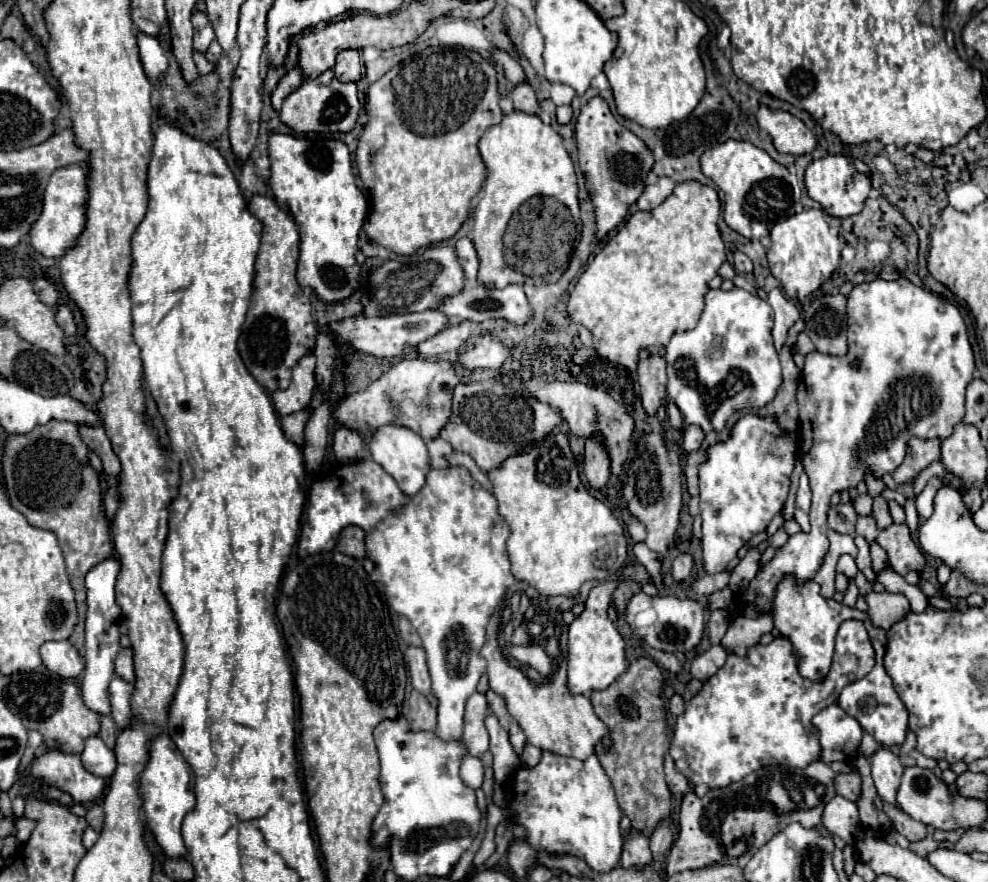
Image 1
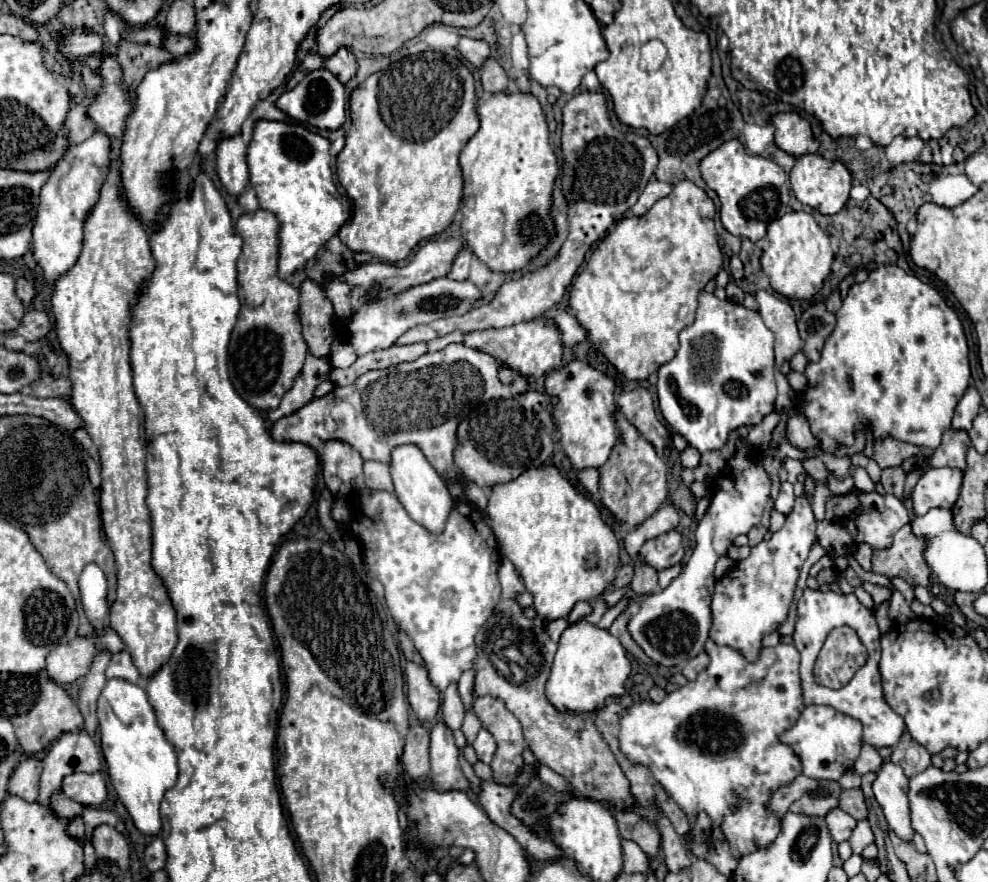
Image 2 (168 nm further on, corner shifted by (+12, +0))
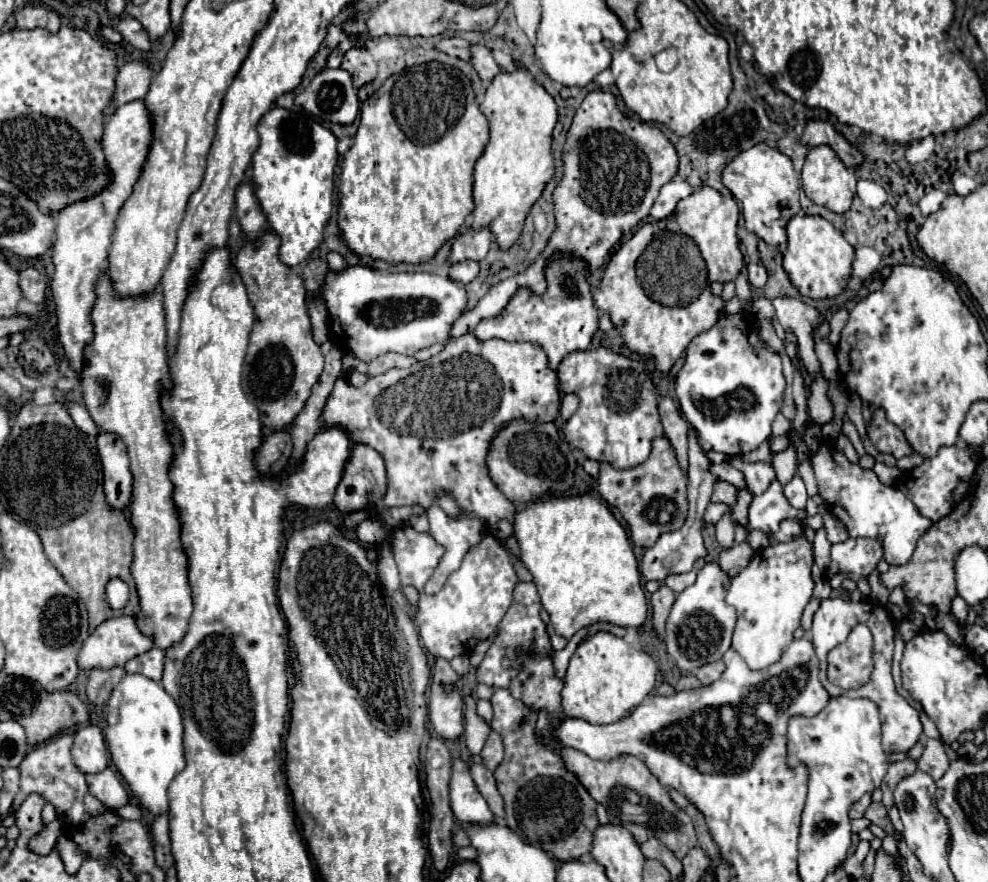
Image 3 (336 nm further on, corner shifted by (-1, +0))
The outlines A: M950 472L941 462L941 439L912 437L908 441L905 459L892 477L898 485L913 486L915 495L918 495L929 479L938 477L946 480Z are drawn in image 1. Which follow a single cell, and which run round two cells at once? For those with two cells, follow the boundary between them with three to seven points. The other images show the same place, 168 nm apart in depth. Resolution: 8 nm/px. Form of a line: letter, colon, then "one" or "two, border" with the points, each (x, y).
A: two, border (940, 460), (938, 459), (928, 465), (914, 480), (913, 485)

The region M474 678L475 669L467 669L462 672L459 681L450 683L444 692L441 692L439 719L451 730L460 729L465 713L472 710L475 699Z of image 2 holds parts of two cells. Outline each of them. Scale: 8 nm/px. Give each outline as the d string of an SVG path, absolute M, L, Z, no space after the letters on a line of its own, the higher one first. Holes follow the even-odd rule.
M470 668L462 672L462 676L460 677L459 681L457 681L461 699L465 707L465 710L467 711L472 710L472 704L474 704L474 678L475 669Z
M450 683L444 692L441 692L441 712L439 719L449 729L457 730L460 729L463 723L465 713L467 713L467 710L465 710L462 702L458 683Z

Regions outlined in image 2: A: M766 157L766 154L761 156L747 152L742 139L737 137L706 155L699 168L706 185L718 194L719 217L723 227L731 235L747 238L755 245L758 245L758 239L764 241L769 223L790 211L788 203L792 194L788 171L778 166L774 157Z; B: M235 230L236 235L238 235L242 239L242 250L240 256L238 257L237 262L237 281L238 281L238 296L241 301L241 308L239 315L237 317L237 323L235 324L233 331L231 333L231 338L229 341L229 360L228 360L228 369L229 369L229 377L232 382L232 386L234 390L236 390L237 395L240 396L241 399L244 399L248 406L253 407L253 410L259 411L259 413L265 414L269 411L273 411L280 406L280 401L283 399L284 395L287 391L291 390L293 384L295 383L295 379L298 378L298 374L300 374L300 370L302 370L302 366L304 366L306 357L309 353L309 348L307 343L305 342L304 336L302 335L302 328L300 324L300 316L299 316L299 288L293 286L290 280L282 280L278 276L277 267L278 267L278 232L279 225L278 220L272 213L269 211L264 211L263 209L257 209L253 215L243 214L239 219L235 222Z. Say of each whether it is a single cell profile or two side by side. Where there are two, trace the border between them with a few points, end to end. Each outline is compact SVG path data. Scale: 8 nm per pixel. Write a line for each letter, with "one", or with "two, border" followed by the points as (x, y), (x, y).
A: one
B: one

